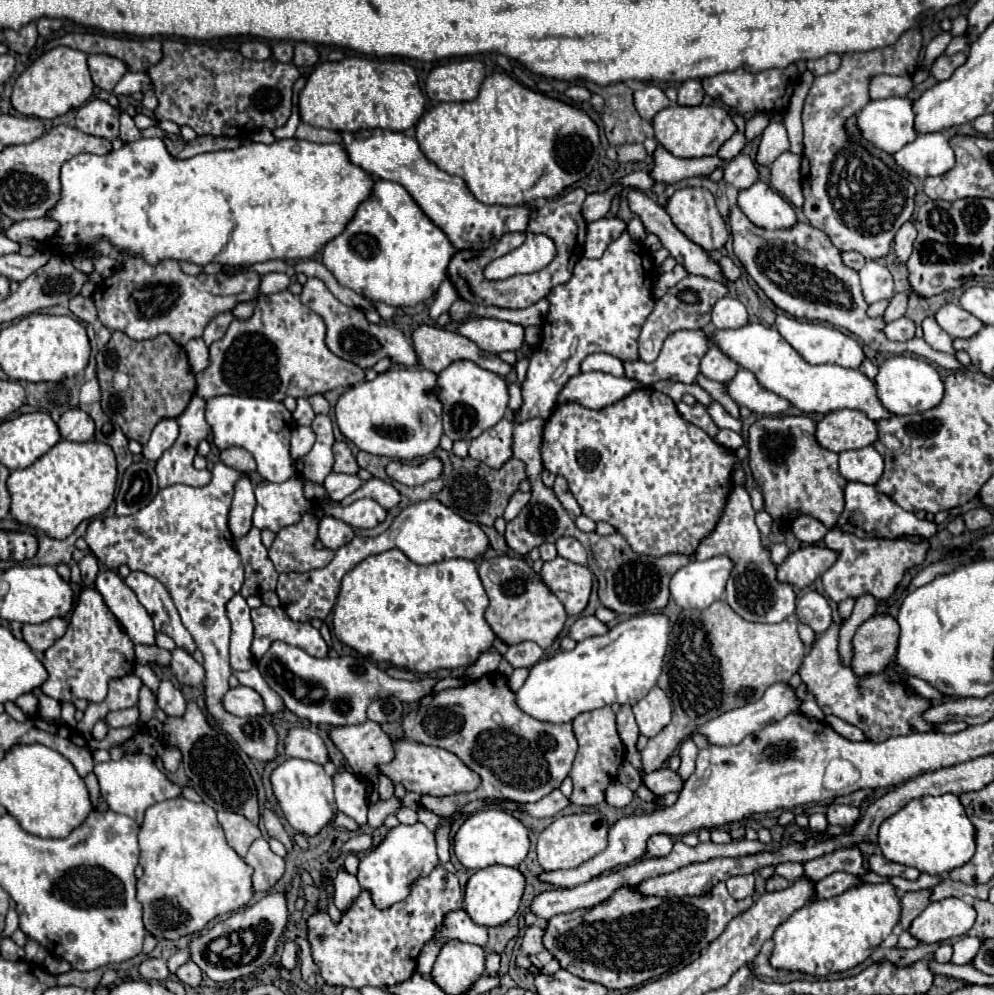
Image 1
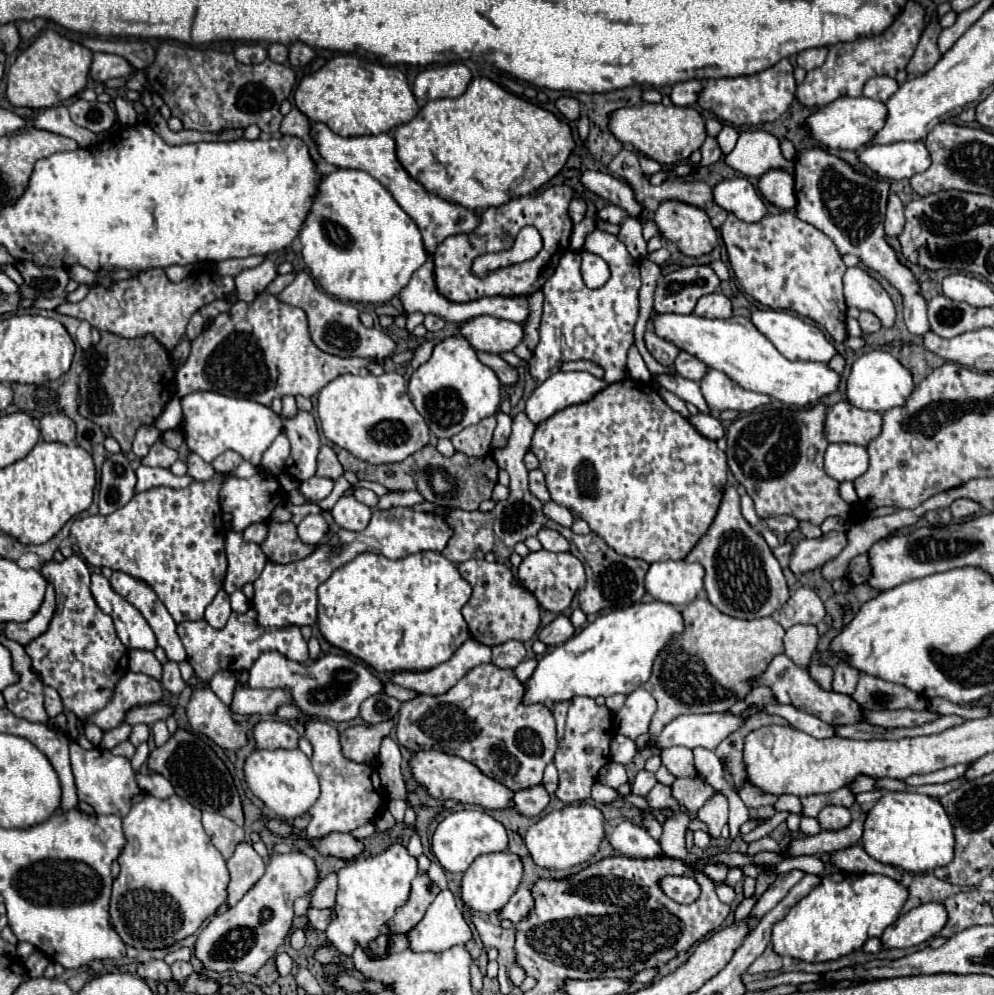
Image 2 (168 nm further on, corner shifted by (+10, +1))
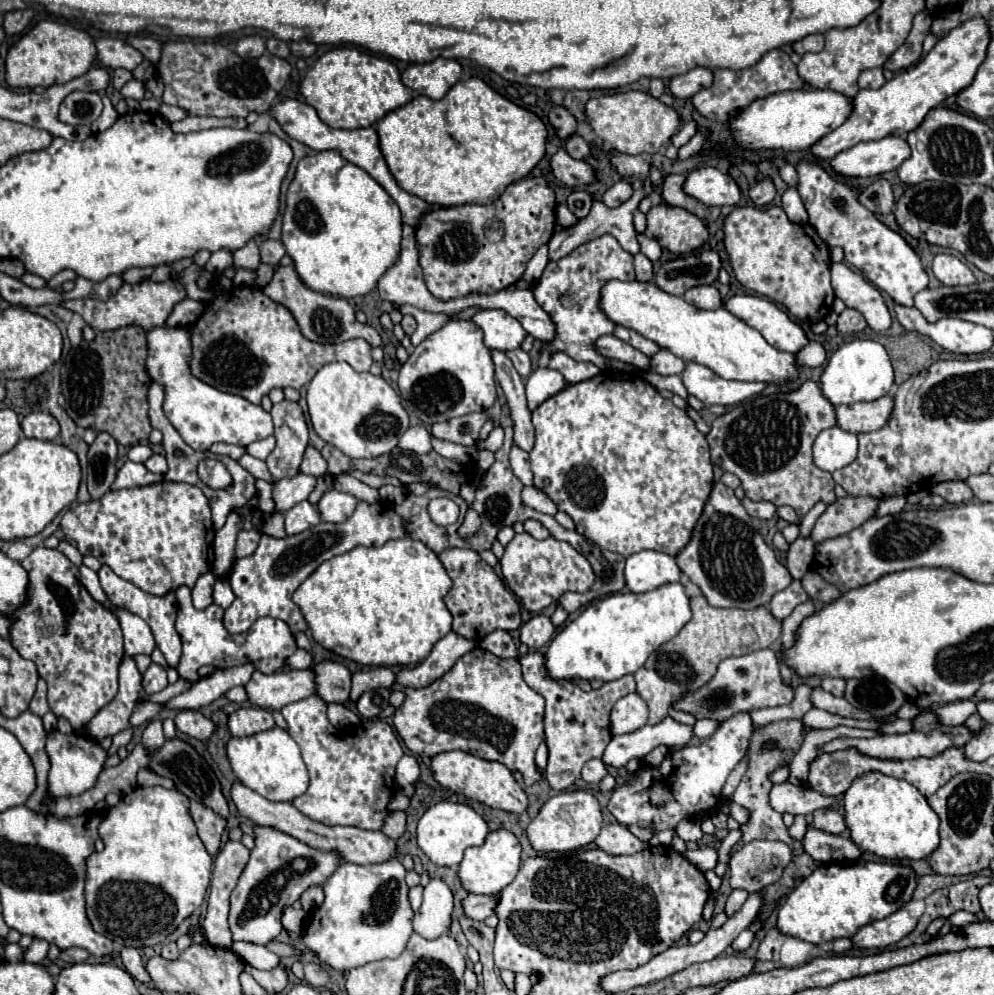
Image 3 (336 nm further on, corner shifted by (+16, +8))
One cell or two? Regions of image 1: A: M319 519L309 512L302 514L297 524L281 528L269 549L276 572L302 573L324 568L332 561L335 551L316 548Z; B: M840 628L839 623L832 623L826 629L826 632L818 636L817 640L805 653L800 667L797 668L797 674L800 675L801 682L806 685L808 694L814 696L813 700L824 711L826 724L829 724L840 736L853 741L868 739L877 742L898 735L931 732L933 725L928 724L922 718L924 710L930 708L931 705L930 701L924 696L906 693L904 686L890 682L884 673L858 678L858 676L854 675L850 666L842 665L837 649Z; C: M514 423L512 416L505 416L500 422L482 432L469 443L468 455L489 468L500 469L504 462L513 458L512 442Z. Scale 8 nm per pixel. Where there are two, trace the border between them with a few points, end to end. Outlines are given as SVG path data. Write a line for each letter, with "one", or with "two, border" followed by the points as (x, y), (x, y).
A: one
B: two, border (825, 715), (836, 715), (856, 725), (867, 738)
C: one

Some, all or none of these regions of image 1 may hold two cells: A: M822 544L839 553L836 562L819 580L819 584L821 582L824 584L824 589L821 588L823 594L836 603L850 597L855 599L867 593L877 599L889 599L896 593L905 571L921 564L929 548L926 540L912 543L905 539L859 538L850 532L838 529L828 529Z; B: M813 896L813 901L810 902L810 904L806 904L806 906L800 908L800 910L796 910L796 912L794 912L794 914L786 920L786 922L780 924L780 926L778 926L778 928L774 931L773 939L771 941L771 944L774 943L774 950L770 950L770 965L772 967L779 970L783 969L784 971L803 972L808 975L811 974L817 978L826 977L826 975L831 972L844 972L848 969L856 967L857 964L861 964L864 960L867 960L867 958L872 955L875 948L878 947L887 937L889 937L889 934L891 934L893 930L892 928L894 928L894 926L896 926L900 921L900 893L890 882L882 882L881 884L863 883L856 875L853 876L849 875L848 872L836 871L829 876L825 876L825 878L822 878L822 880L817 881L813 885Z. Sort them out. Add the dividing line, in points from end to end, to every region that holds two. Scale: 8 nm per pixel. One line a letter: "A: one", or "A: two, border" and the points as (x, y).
A: one
B: two, border (862, 882), (848, 887), (832, 897), (813, 901)

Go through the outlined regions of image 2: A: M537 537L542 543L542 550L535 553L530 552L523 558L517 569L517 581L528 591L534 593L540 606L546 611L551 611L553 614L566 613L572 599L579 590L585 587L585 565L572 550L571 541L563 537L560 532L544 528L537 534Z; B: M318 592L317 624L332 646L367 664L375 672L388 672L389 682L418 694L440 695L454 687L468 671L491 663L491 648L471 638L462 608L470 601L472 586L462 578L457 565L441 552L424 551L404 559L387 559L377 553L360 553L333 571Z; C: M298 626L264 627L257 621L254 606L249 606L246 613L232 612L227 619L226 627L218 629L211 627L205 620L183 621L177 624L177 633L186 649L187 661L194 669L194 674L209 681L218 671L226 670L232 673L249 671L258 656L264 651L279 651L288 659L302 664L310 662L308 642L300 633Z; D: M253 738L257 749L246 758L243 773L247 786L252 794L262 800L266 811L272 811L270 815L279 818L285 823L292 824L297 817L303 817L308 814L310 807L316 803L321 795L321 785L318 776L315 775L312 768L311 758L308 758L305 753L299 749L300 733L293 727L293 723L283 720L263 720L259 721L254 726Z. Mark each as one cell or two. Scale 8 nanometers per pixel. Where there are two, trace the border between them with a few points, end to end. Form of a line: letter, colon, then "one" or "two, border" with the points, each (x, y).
A: two, border (542, 548), (552, 552), (572, 551)
B: two, border (470, 638), (449, 658), (432, 668), (425, 670), (398, 670), (391, 674)
C: one
D: two, border (257, 748), (278, 748), (298, 748)

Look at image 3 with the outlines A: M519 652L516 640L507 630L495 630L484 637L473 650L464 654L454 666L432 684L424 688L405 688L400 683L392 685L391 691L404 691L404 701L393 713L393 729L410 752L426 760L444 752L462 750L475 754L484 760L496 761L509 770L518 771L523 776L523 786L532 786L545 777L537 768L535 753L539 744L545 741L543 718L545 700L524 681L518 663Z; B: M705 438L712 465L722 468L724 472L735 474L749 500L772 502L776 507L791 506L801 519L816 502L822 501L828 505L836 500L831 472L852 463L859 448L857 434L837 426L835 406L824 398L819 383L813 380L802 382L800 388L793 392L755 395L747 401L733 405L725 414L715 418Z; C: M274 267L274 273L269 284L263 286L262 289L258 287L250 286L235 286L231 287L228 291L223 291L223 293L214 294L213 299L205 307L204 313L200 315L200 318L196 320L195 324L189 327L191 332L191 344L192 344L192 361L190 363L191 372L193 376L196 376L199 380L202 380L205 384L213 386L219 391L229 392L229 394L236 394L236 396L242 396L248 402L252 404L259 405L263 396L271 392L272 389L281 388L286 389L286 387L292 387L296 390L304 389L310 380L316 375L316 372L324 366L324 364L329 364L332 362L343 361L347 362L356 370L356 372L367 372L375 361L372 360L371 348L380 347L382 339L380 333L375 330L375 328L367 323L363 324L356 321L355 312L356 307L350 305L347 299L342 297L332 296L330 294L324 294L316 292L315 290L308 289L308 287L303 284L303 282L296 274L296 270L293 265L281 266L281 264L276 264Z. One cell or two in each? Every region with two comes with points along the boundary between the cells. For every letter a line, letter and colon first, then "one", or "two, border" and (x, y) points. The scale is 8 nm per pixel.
A: two, border (478, 643), (485, 650), (500, 658), (516, 658)
B: two, border (836, 426), (833, 425), (825, 428), (813, 440), (812, 444), (813, 463), (830, 473)
C: two, border (261, 289), (290, 312), (305, 337), (321, 343), (362, 338), (371, 347)

